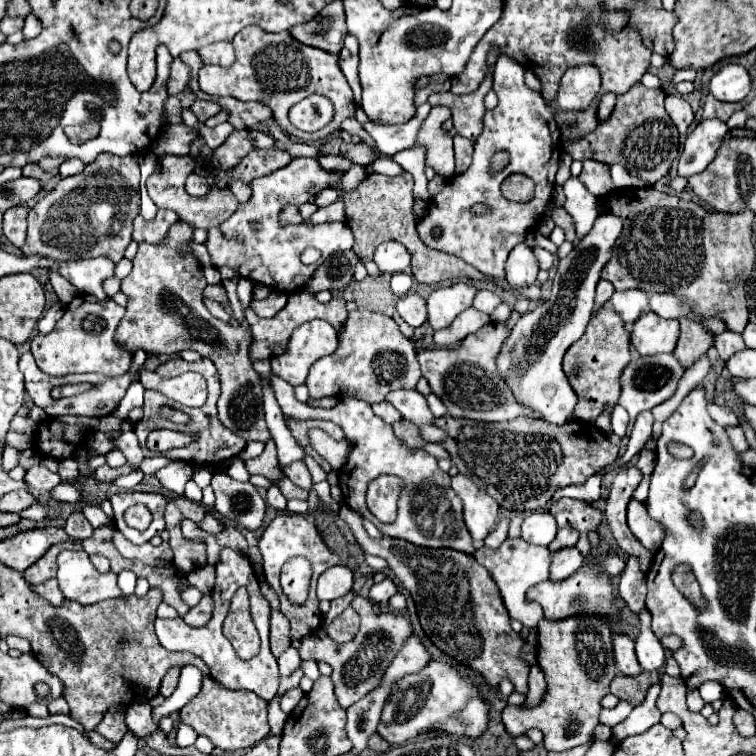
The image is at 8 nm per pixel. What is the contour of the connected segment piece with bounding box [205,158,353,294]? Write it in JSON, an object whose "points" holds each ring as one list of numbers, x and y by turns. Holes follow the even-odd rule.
{"points":[[293,158,285,168,273,172,273,174,267,174,263,178,257,178,251,182,251,190,253,190,253,198,245,204,245,206,239,206,239,210,229,218,225,220,221,226,217,228,209,228,209,240,207,240,207,250,211,254,211,260,215,264,215,268,221,268,221,266,229,266,233,268,239,276,243,278,249,278,253,282,259,282,259,284,265,284,267,288,273,288,273,290,279,290,279,292,297,292,301,288,305,288,307,280,313,276,313,272,317,270,317,266,335,250,351,250,353,248,353,234,349,230,349,226,345,222,333,222,333,224,319,224,319,226,309,226,309,224,299,224,299,226,287,226,287,228,281,228,279,226,279,212,287,206,287,204,295,204,295,206,301,206,303,202,307,202,309,198,317,196,323,188,337,188,339,184,339,176,333,174,331,170,323,170,315,158],[305,248,317,248,321,252,321,258,315,262,315,264,309,264,305,266,299,256]]}

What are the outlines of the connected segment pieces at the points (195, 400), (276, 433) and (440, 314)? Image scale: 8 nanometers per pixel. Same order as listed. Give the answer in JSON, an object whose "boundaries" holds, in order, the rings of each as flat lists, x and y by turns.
{"boundaries":[[[185,372,175,378,163,378,159,374,141,374,141,384,147,390,157,390,183,406,201,406,207,398,205,380,193,372]],[[259,378,261,386,263,386,263,404,265,404,265,420,267,426,271,430,271,436,275,438,277,444,277,456,279,456,279,464,287,466,291,462,303,460,305,452,303,448,295,442,295,438,291,436,285,420,283,420,283,412,275,400,275,394,271,390,271,386,267,384,265,378]],[[457,282,451,288,437,288,427,298,429,324,433,330,449,328,451,322,473,304,477,290,465,282]]]}

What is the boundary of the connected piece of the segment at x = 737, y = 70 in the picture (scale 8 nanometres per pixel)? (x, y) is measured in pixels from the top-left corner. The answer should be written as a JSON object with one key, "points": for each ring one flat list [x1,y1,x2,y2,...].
{"points":[[727,64,711,78,709,90,721,102,741,102,751,90,749,72,739,64]]}

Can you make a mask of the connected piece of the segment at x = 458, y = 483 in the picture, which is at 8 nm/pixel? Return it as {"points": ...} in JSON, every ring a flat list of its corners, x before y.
{"points":[[457,474,453,478,451,488,459,494,459,498,465,504,463,516,465,516,465,524,467,524,473,540,483,540,497,524,499,504,495,504,495,500,487,492,479,490,463,474]]}

